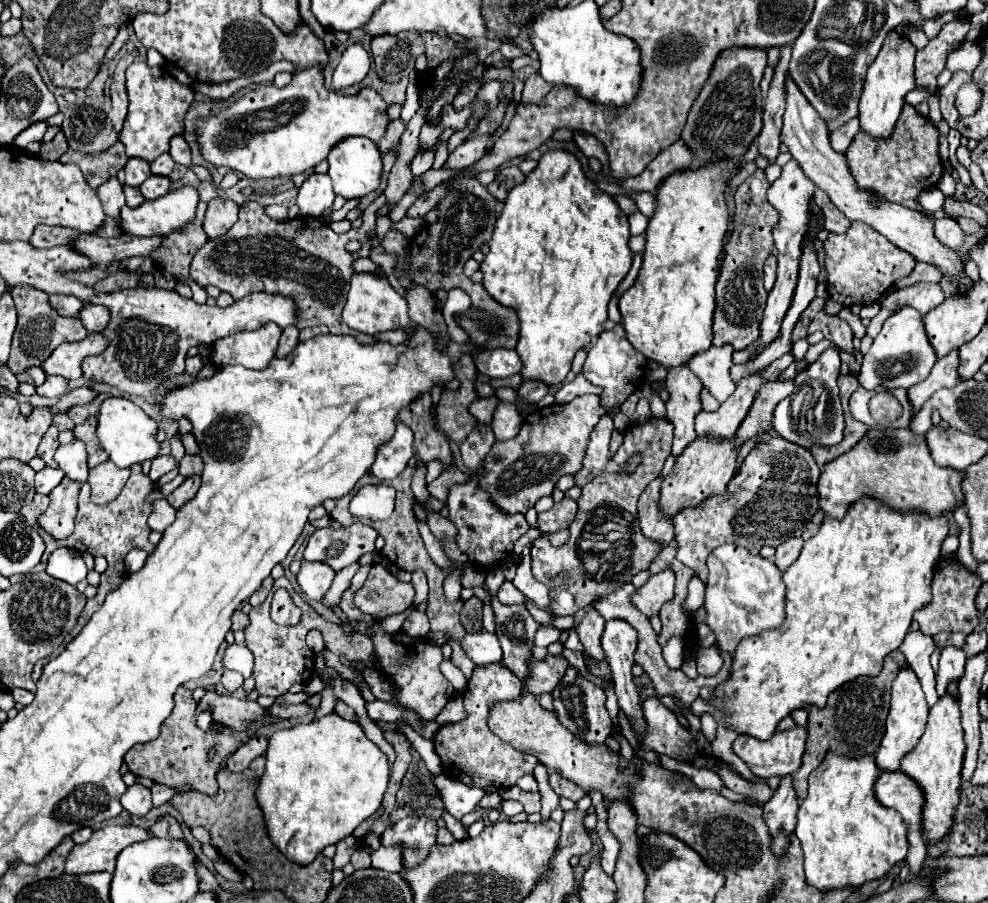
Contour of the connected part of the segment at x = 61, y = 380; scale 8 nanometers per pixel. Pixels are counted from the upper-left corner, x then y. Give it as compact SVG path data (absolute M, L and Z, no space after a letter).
M50 376L42 386L36 388L36 392L48 398L60 398L68 392L68 380L64 376Z

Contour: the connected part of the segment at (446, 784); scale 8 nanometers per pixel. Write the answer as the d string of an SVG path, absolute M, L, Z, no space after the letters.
M446 774L432 776L432 782L434 782L434 786L436 786L438 792L440 792L444 810L446 810L448 814L452 814L454 818L458 818L458 820L460 820L464 814L476 810L478 802L480 802L482 796L486 794L482 788L460 784L460 782L452 780L452 778L446 776Z

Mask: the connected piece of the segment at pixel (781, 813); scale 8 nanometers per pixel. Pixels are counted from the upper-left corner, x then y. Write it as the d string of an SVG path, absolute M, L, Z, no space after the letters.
M784 776L778 790L774 792L772 800L764 804L764 820L774 836L774 852L780 856L788 844L790 832L796 826L796 812L798 812L798 796L794 788L794 776Z

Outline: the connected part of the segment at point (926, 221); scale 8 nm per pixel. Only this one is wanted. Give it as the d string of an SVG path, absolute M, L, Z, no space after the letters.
M790 76L786 78L786 112L784 112L784 124L782 124L780 140L788 146L790 154L800 164L804 174L820 190L824 190L830 196L832 204L848 220L860 220L860 222L872 226L882 236L886 236L898 248L902 248L908 254L912 254L916 260L928 262L928 264L936 264L938 268L942 268L944 276L958 278L958 286L960 288L968 288L968 284L972 284L970 278L962 276L964 264L960 262L958 254L952 252L950 248L946 248L934 236L934 222L932 222L930 216L926 216L926 214L922 216L918 210L912 210L912 208L906 208L902 204L890 202L884 196L878 196L876 192L858 186L858 182L854 180L854 176L852 176L852 172L848 168L846 154L840 154L840 152L836 152L830 146L830 132L828 132L824 120L818 116L818 112L812 108L812 104L804 98L804 94L800 92L800 88L796 86L796 82Z

